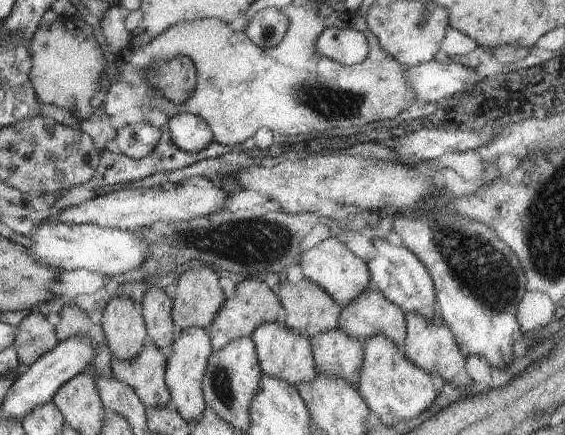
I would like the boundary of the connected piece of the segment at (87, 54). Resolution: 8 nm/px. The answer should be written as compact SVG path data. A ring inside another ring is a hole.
M57 17L55 21L45 21L42 18L29 43L29 53L33 57L29 81L40 102L69 110L78 120L93 117L90 102L101 89L99 81L106 71L106 60L91 26L86 22L85 29L80 29L73 19Z

